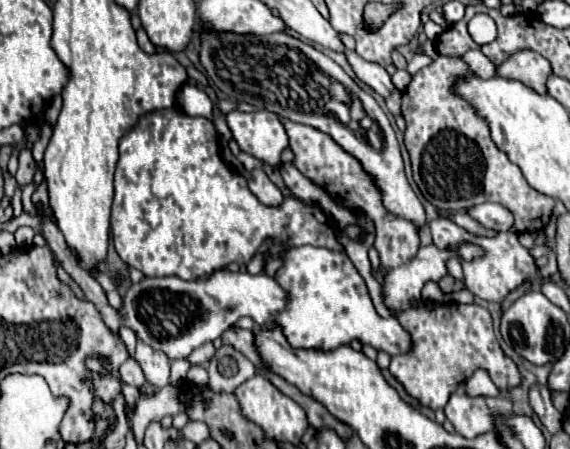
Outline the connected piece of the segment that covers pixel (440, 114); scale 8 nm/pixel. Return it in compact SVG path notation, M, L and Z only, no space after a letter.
M440 55L436 61L432 61L428 67L420 69L410 85L402 93L402 115L406 119L406 131L404 131L404 145L410 153L412 171L414 171L414 183L418 185L420 193L440 211L460 211L474 207L476 203L492 201L504 205L514 215L514 225L510 227L512 233L532 233L532 231L544 231L552 217L554 199L548 195L538 193L532 189L526 179L522 177L520 169L508 161L508 157L492 143L490 131L486 123L466 105L464 99L456 97L452 93L452 83L458 75L468 73L468 67L458 57L446 57Z

